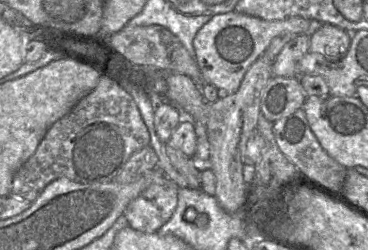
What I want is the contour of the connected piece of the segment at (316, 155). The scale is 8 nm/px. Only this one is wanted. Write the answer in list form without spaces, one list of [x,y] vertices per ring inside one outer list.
[[[298,109],[291,115],[273,123],[273,133],[282,154],[300,171],[323,185],[344,191],[347,169],[335,161],[322,148],[312,132],[304,110]]]

